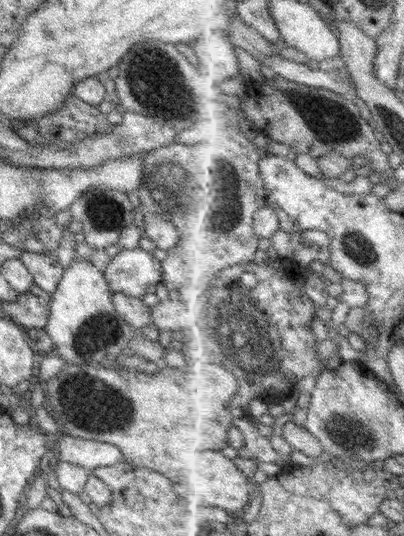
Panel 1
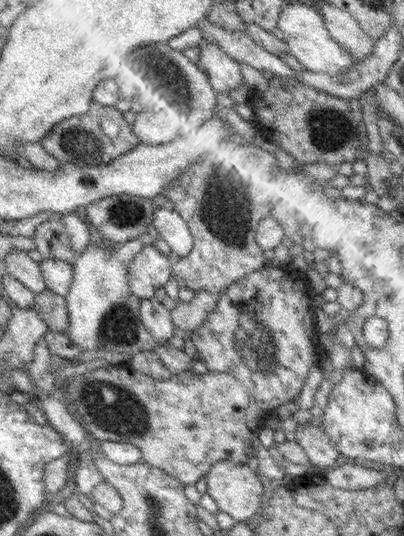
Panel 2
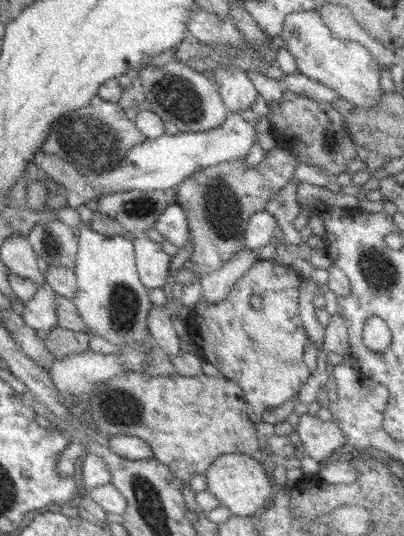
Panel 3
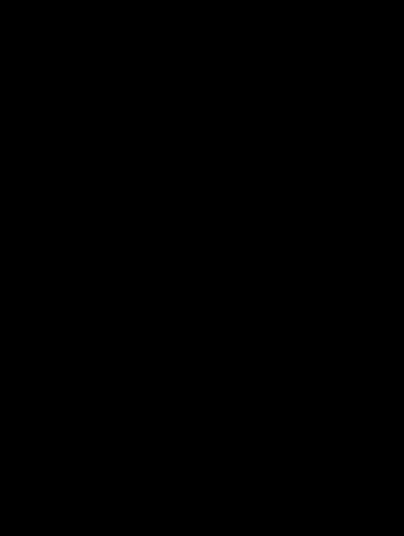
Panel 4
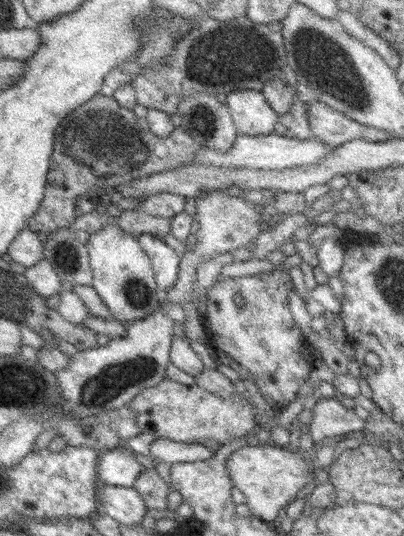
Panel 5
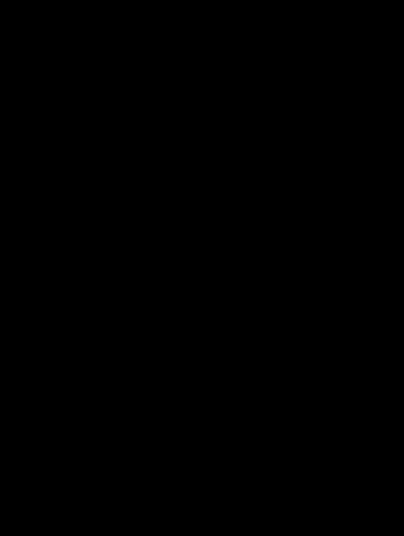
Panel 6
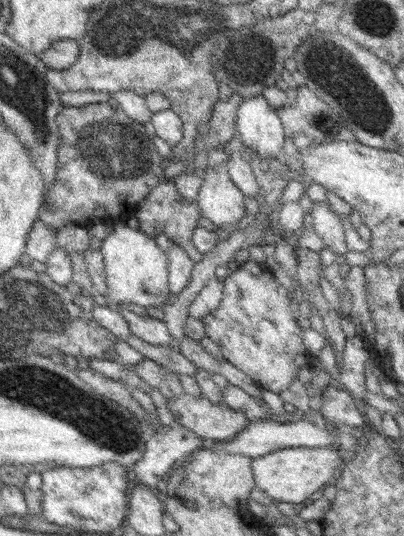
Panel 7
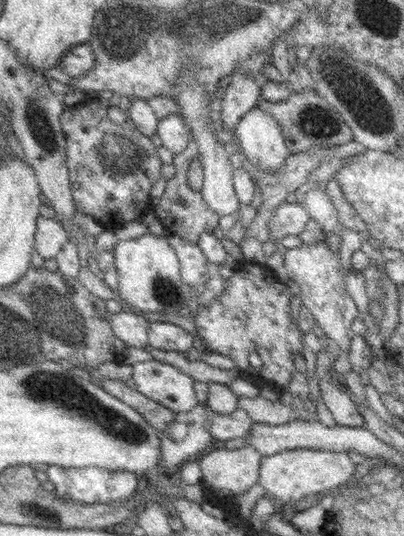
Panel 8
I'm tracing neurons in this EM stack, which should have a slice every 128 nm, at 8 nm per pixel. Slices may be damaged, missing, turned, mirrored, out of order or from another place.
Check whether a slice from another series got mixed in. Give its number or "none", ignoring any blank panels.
none

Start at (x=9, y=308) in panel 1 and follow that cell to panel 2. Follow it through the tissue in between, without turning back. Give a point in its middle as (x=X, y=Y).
(x=52, y=307)

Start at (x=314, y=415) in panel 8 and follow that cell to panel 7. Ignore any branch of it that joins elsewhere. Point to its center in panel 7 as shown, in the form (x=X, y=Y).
(x=237, y=400)

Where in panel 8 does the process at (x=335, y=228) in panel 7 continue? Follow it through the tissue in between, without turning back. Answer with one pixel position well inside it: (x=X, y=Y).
(x=322, y=211)

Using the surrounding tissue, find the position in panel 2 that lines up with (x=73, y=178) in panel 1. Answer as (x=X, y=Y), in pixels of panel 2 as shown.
(x=78, y=177)

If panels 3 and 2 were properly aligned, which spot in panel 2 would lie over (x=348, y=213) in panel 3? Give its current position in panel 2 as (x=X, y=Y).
(x=342, y=210)

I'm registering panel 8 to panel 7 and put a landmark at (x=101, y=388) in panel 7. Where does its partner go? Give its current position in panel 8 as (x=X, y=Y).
(x=102, y=388)

